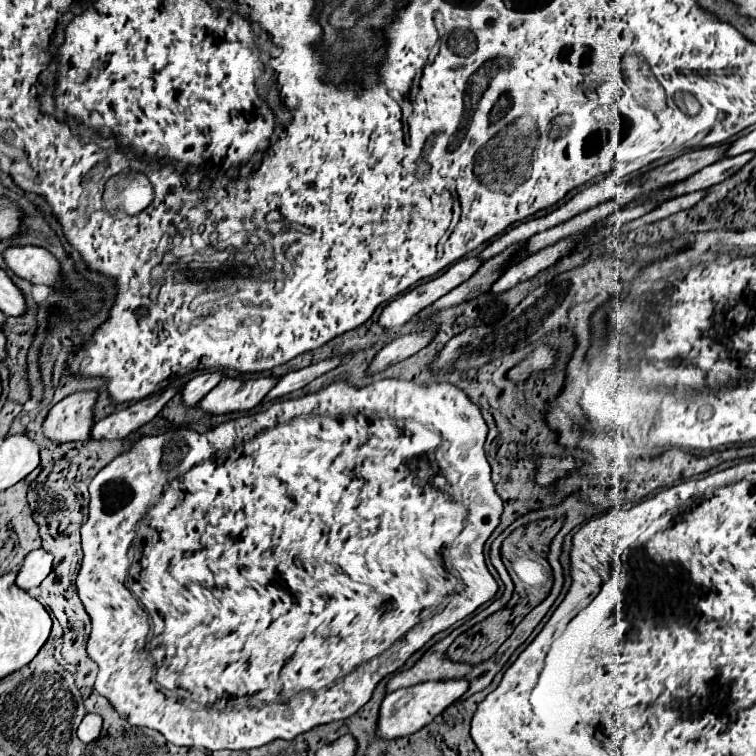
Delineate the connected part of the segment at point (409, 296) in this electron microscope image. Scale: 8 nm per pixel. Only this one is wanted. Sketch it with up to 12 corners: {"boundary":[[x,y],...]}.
{"boundary":[[477,257],[461,259],[439,277],[385,305],[383,329],[403,327],[421,309],[467,281]]}

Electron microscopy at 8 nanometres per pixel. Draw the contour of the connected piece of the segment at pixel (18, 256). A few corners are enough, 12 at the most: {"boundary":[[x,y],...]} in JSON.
{"boundary":[[11,245],[3,259],[15,275],[57,287],[59,261],[43,247]]}

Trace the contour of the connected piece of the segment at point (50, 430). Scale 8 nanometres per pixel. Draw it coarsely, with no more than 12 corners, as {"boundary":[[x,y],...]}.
{"boundary":[[97,393],[53,405],[41,425],[47,439],[85,441]]}

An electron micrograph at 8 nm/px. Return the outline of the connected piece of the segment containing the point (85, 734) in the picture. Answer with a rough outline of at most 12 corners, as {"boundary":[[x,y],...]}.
{"boundary":[[87,713],[77,729],[83,743],[99,737],[103,719]]}

